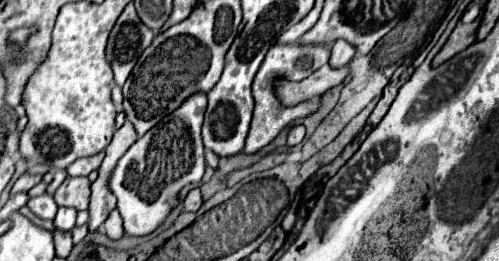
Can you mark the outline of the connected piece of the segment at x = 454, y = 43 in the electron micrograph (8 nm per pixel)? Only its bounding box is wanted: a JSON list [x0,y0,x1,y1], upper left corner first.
[433,17,481,67]

